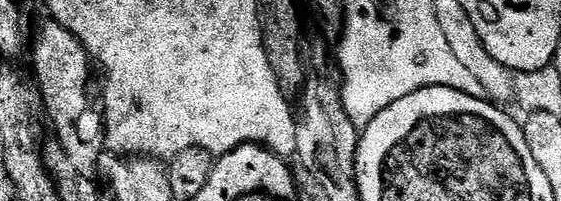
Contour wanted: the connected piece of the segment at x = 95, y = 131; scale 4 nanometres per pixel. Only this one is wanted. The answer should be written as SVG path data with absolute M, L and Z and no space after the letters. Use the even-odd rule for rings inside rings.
M47 22L48 24L44 24L40 29L36 32L36 41L31 41L30 44L30 52L32 48L32 68L36 71L36 77L34 77L34 83L37 88L40 90L40 96L44 99L44 111L43 115L46 117L47 123L50 125L52 123L52 128L54 131L54 138L57 140L62 146L62 150L66 150L66 155L70 158L71 165L74 166L74 170L78 170L78 174L82 176L82 178L86 178L87 180L92 180L93 177L99 173L100 170L100 158L105 155L106 145L104 142L104 117L98 111L96 113L96 108L92 105L92 100L88 97L88 64L90 65L90 57L87 52L85 52L84 47L79 44L76 39L74 39L69 32L64 29L60 24L55 22Z

